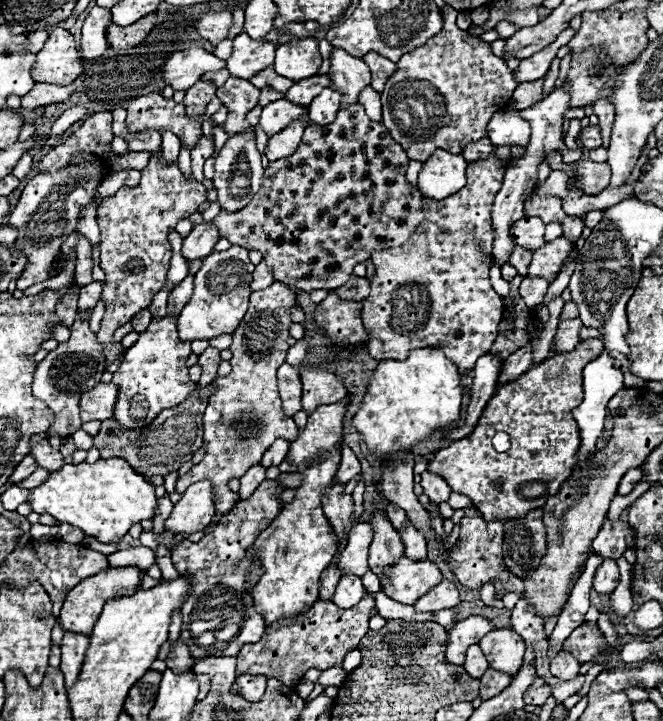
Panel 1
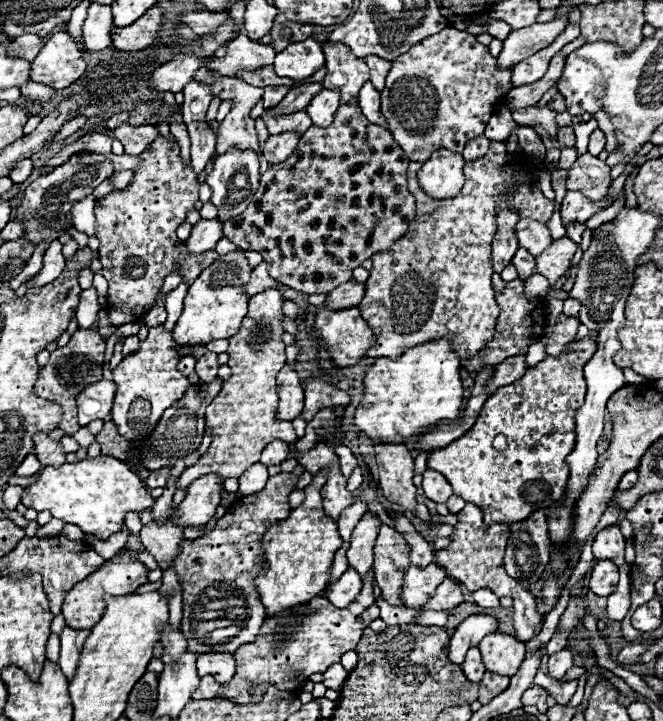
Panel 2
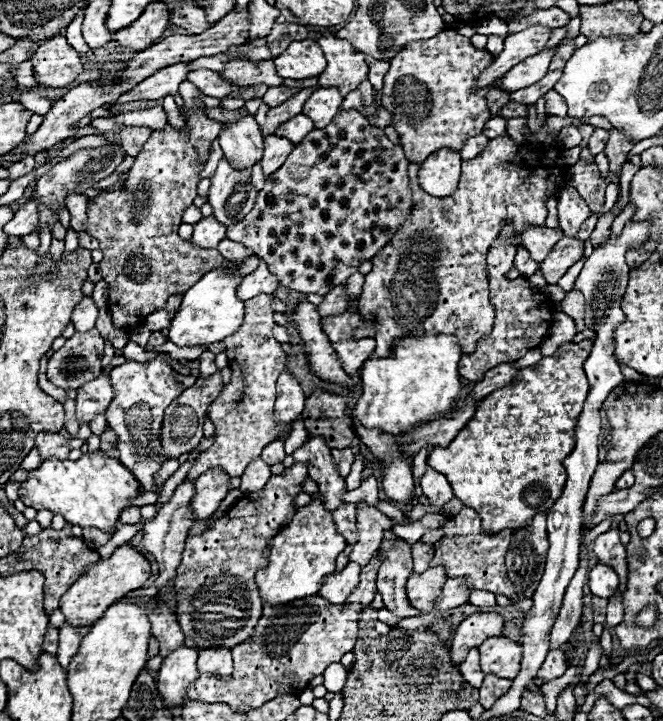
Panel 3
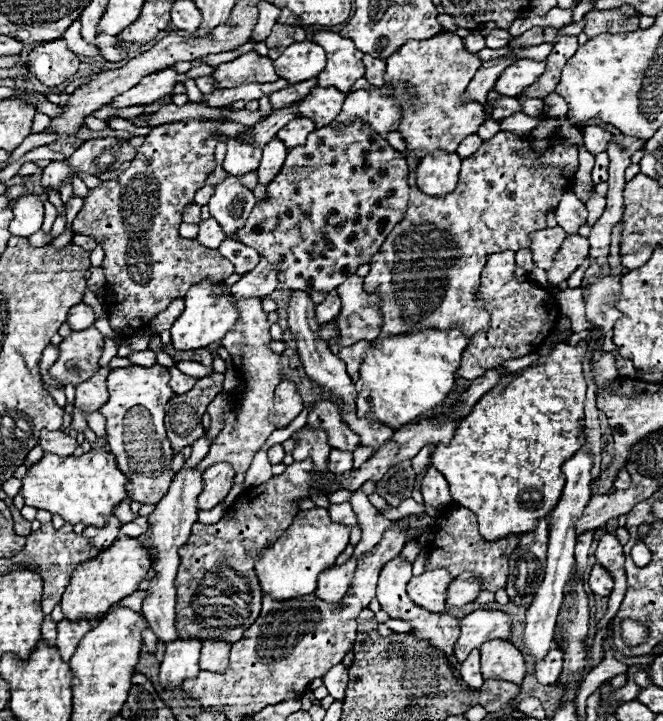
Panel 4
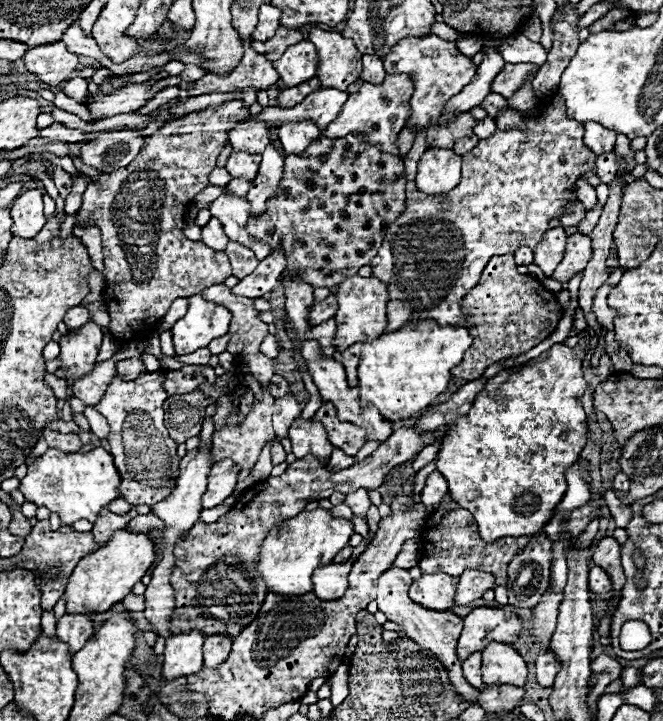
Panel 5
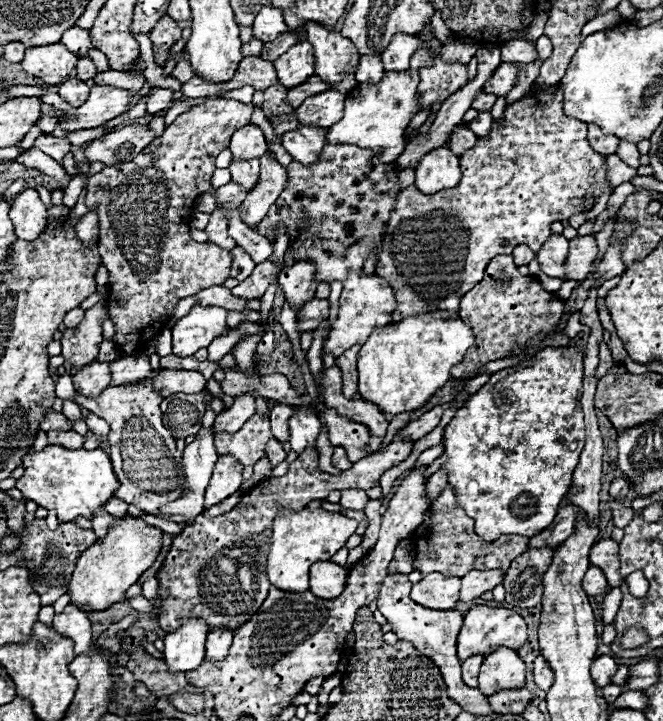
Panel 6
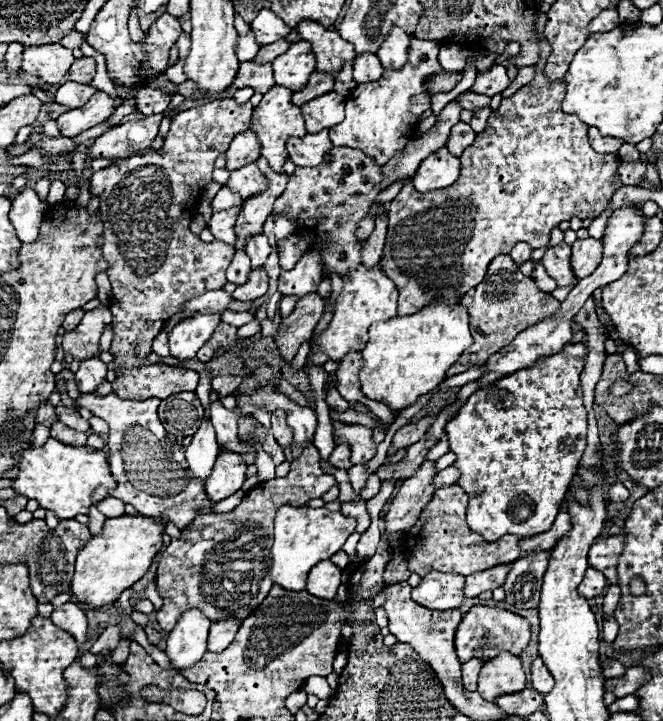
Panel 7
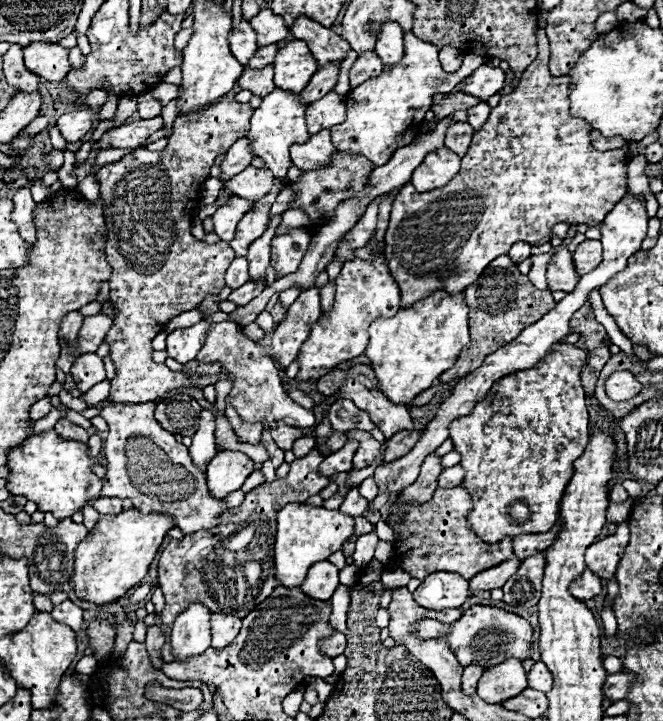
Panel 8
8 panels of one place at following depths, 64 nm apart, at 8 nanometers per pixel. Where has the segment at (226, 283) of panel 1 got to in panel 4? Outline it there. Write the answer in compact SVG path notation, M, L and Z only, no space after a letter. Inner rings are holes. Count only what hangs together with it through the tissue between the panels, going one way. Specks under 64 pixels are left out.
M200 282L198 286L194 286L186 296L186 310L184 314L174 322L174 326L170 328L172 332L172 346L176 350L196 350L196 348L206 348L212 342L220 342L226 332L230 332L230 328L234 326L238 312L234 308L234 304L226 298L226 296L214 296L214 288L218 286L226 286L226 284L210 284L210 282Z

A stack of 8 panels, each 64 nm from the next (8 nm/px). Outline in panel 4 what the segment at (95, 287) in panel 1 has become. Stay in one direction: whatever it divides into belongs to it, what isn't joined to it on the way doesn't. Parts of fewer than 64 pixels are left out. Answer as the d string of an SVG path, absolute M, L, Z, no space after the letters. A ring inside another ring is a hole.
M80 304L80 306L72 306L70 312L68 312L68 320L72 330L84 330L86 326L92 326L94 324L94 312L90 306L86 304Z

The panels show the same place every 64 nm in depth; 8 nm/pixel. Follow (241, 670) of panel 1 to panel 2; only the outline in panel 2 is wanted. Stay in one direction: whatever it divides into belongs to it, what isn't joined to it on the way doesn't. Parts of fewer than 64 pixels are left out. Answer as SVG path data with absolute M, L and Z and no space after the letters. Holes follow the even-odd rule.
M370 568L362 576L362 590L358 598L344 610L338 610L336 606L330 606L326 598L316 596L306 604L298 604L294 608L276 612L272 618L268 616L260 628L262 632L258 634L258 638L250 644L242 644L234 652L236 658L234 678L226 684L218 684L214 676L202 676L200 686L194 690L192 698L194 700L226 698L236 704L256 704L262 700L262 696L270 686L290 692L300 690L302 684L312 674L324 672L330 664L340 662L342 654L356 648L364 630L360 614L376 602L372 594L372 584L374 584L374 568Z

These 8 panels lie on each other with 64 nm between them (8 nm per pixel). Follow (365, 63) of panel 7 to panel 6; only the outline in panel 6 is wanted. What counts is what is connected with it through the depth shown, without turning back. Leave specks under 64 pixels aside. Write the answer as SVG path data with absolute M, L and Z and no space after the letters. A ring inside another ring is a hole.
M360 56L360 64L356 70L356 80L358 82L380 82L384 76L384 68L380 62L380 56Z

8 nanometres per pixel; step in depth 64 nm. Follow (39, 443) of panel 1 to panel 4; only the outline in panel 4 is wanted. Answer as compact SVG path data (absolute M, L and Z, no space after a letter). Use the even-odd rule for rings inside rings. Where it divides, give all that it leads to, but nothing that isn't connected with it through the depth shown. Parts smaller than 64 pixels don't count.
M42 430L40 444L44 446L44 452L54 452L58 456L72 456L78 448L76 438L64 434L62 430Z

